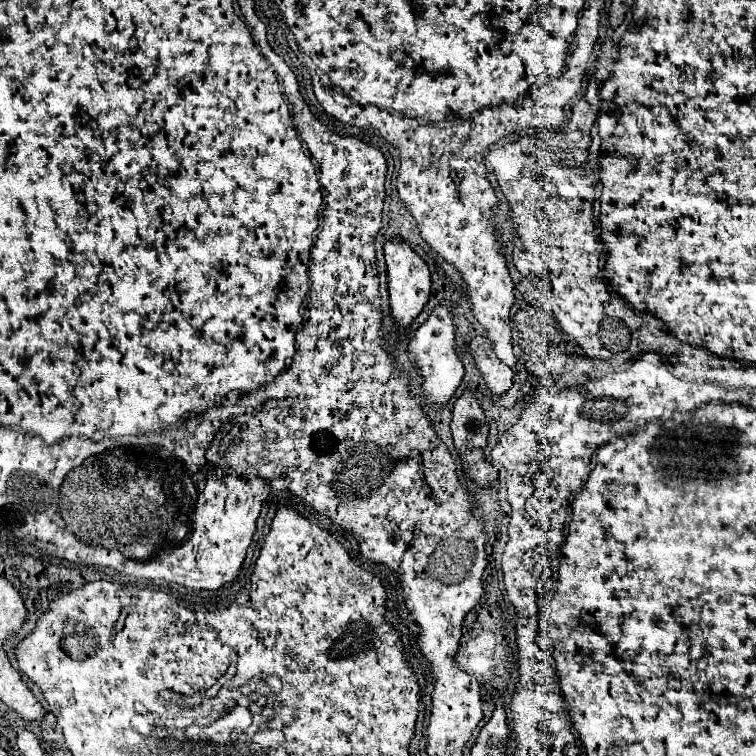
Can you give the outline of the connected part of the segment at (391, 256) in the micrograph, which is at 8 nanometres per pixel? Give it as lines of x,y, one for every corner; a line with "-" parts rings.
401,238
387,240
385,246
385,260
387,260
387,274
389,274
389,300
391,300
391,314
401,326
409,326
411,320
423,310
431,294
431,272
427,262
409,244

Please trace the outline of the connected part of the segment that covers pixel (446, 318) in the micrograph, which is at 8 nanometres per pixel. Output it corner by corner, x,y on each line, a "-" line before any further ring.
437,304
429,318
417,328
415,338
409,344
411,362
419,368
423,376
423,392
429,404
443,406
457,390
463,378
463,362
457,354
455,344
455,322
453,322
453,306
451,304

